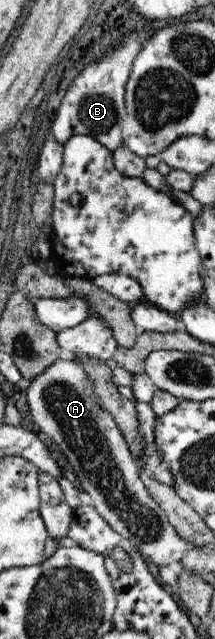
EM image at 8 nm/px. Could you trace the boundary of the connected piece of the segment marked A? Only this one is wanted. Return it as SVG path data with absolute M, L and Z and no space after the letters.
M59 358L29 381L25 389L33 421L39 431L51 436L54 446L64 454L85 490L86 502L155 566L163 568L171 562L180 562L189 549L187 540L175 531L166 513L148 492L123 433L99 402L95 385L84 367L74 360Z

